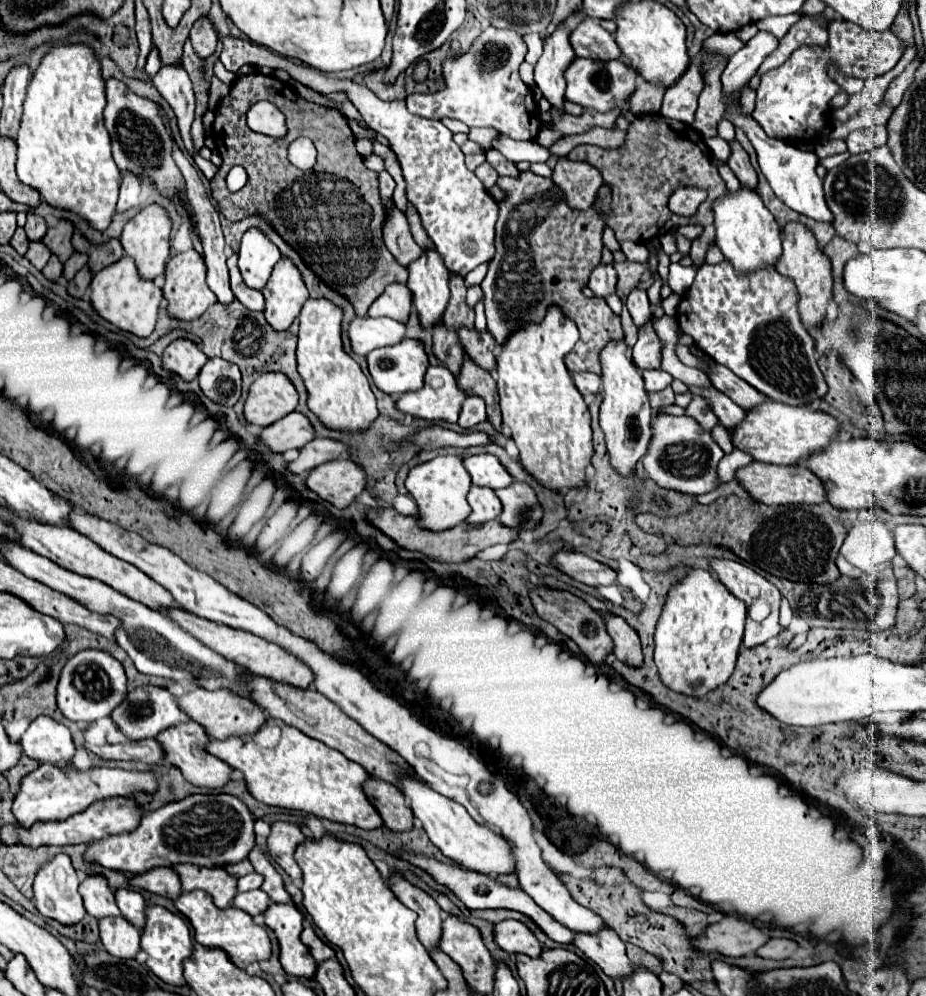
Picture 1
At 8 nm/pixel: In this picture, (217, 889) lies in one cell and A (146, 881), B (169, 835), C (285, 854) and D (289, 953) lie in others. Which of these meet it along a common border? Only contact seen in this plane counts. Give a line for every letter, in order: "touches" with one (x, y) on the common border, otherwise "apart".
A: touches (179, 878)
B: touches (198, 866)
C: apart
D: apart

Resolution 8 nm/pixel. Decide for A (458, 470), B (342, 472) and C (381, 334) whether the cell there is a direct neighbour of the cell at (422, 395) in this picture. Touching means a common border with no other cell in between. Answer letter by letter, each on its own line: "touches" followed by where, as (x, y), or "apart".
A: apart
B: apart
C: apart

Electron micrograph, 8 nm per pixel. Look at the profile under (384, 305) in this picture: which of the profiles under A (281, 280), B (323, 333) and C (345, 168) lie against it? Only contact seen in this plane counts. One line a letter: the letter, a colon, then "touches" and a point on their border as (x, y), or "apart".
A: apart
B: apart
C: touches (382, 292)

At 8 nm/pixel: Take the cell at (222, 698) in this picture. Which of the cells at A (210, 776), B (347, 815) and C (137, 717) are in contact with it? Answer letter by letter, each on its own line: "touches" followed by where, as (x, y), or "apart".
A: touches (202, 726)
B: touches (231, 736)
C: touches (181, 709)

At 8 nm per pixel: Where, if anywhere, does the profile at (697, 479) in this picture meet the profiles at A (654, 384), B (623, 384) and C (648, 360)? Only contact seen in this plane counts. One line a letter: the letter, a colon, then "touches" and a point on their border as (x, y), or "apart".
A: apart
B: touches (651, 436)
C: apart

